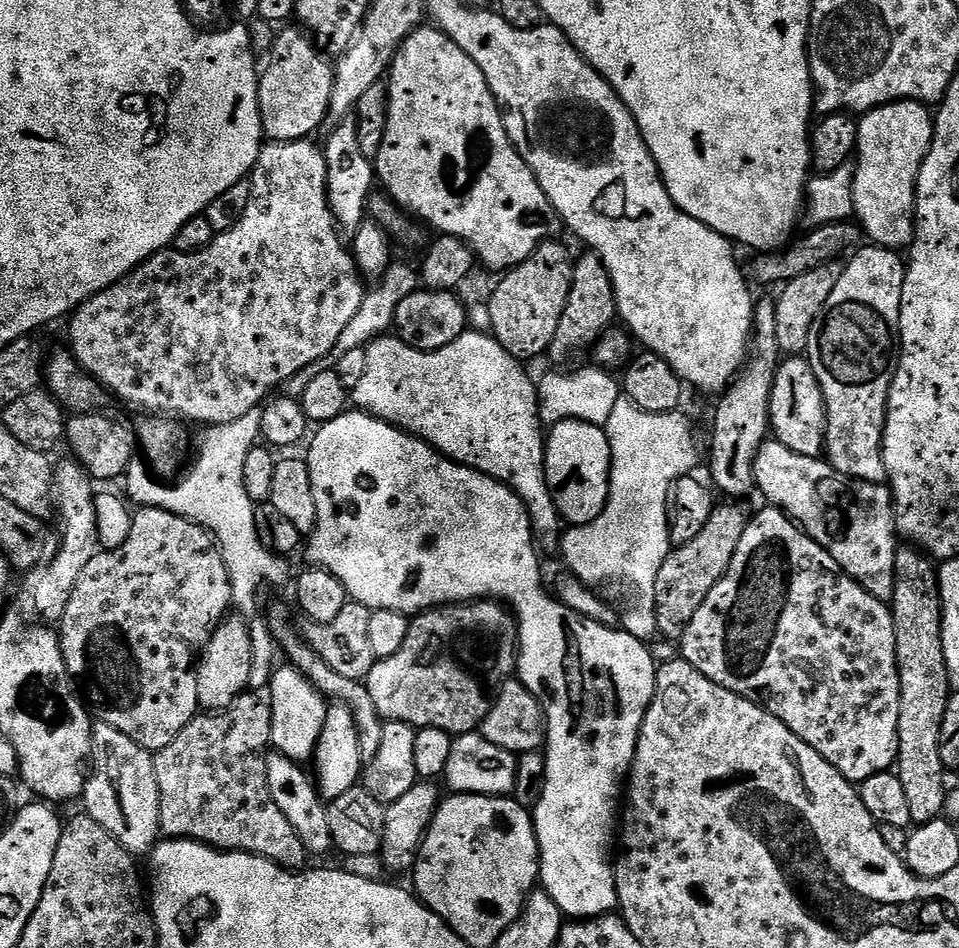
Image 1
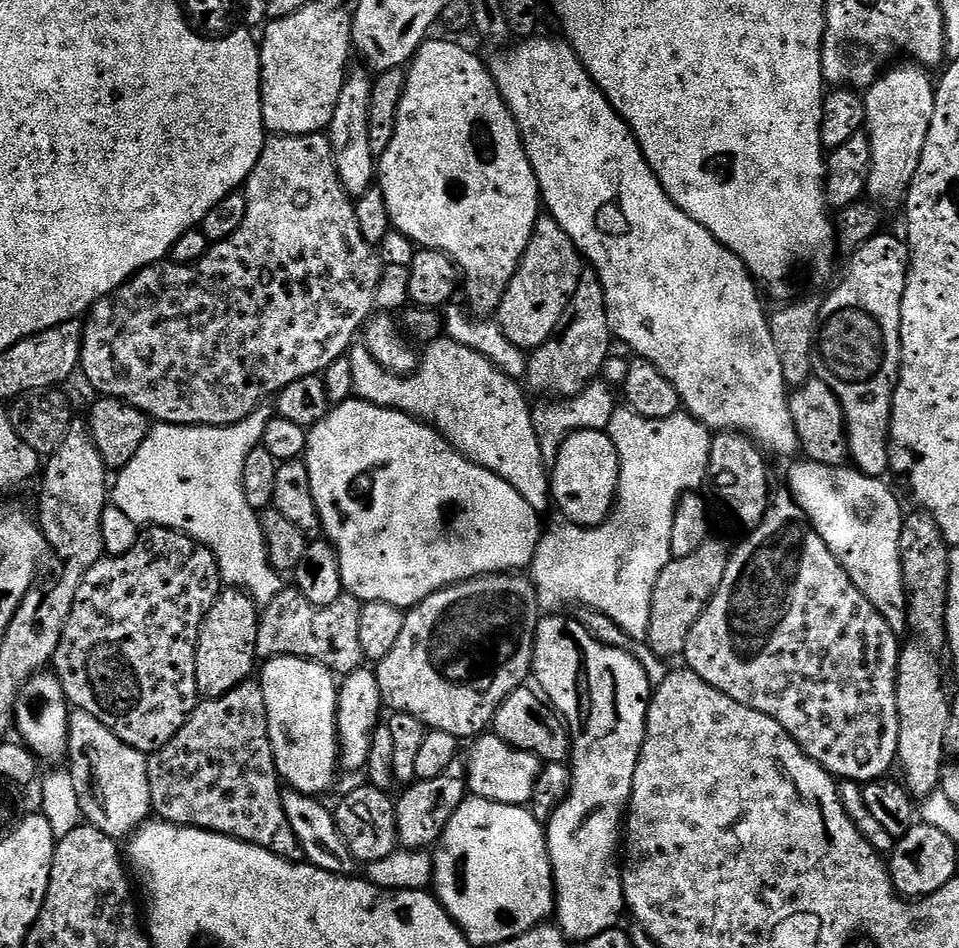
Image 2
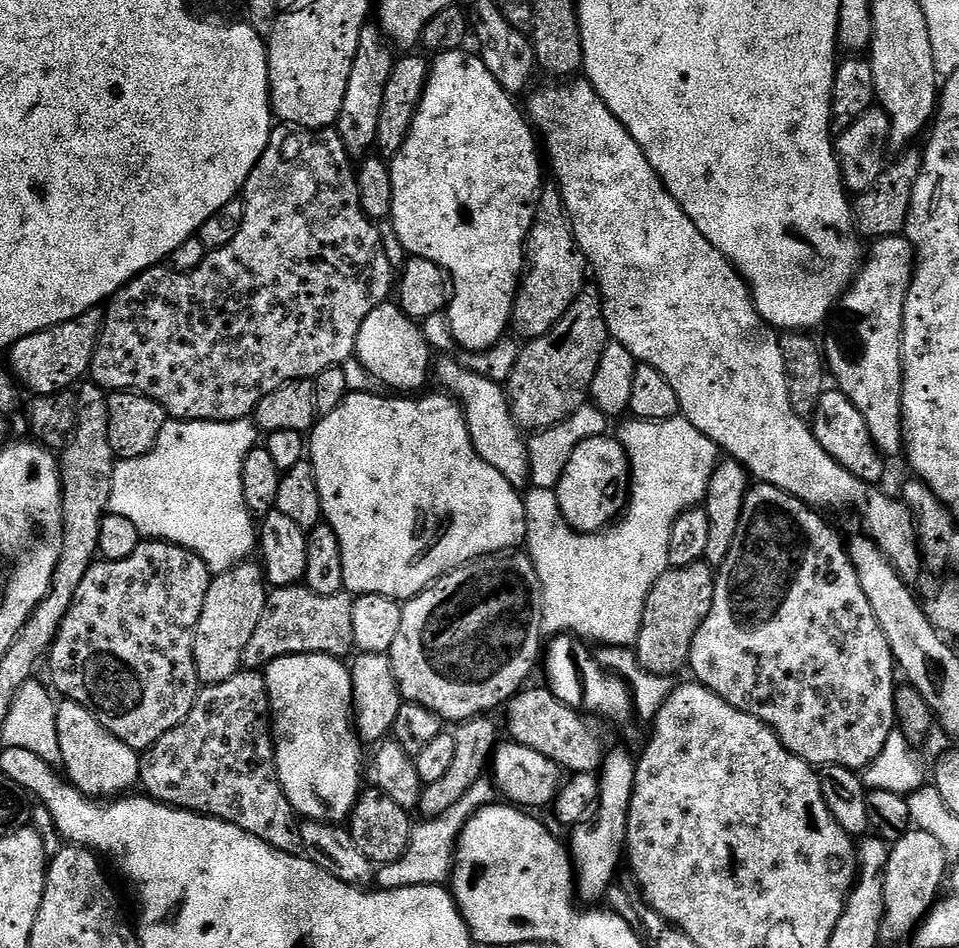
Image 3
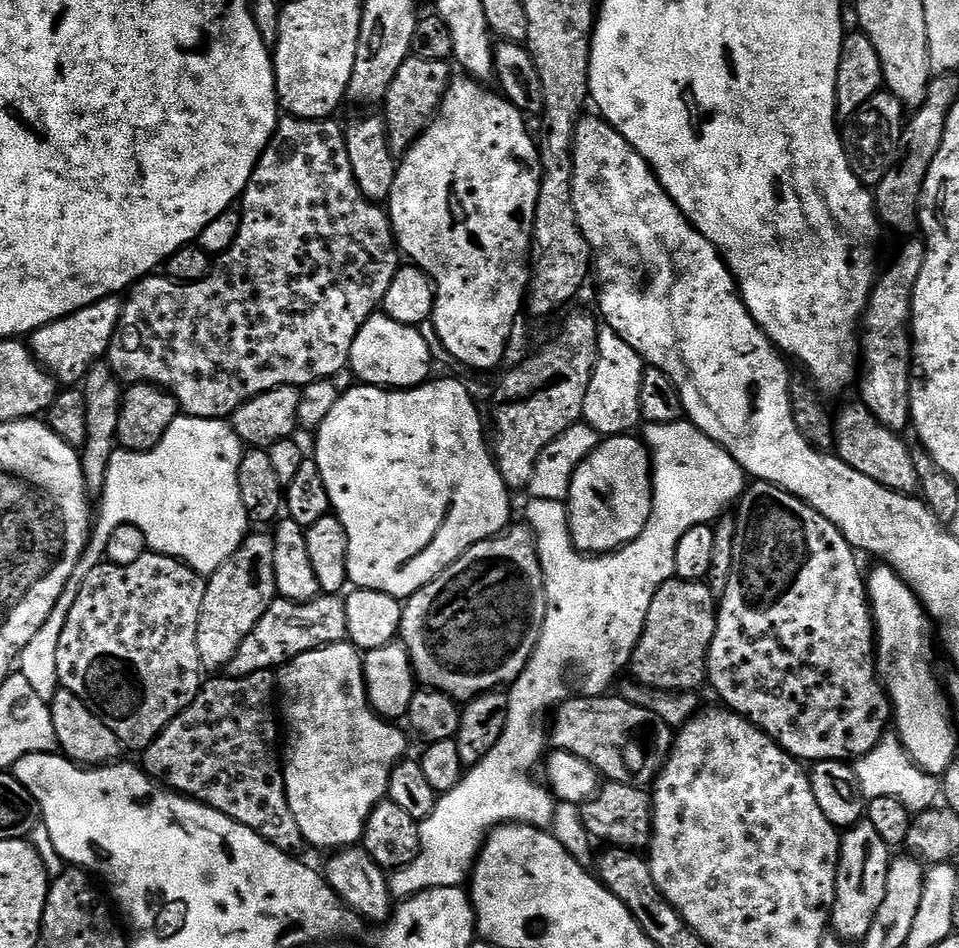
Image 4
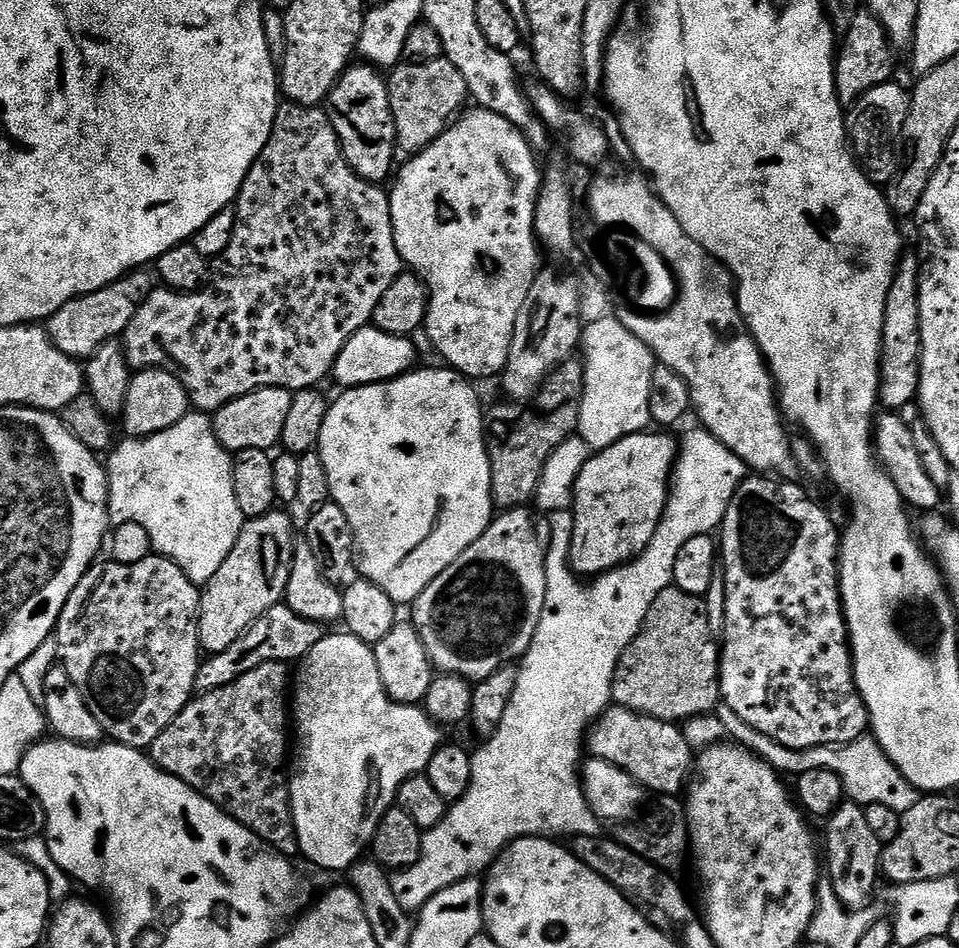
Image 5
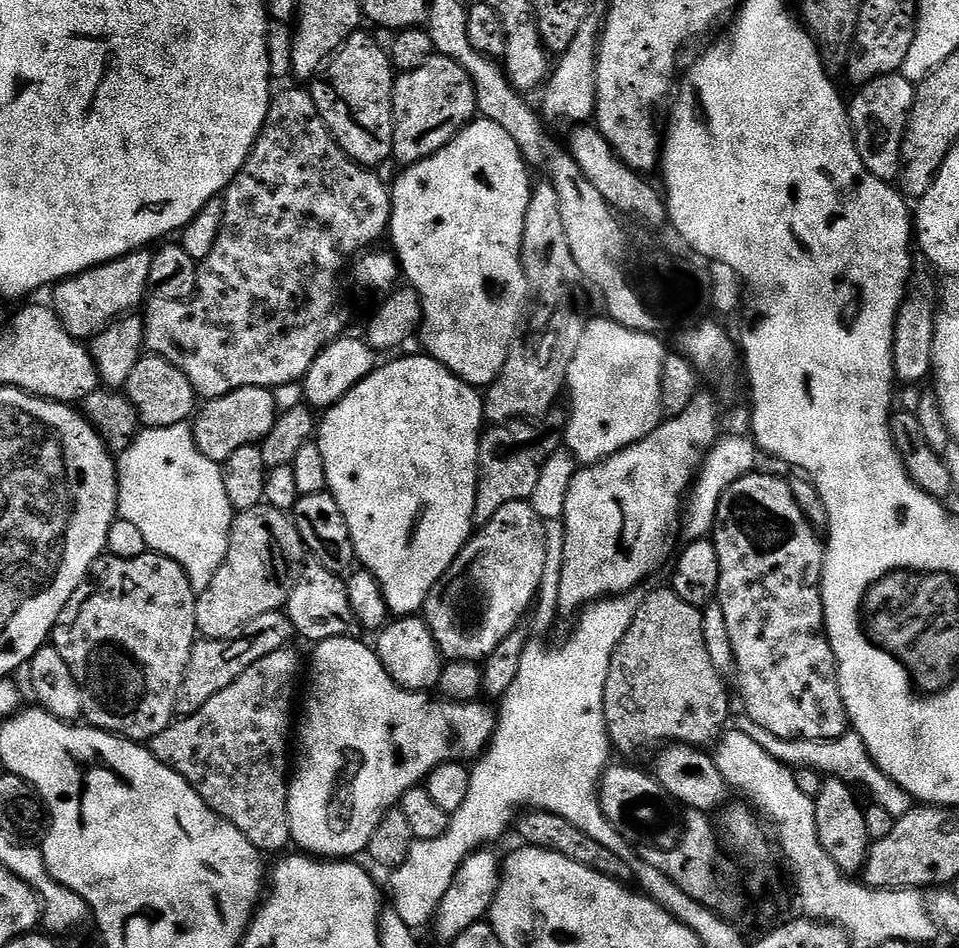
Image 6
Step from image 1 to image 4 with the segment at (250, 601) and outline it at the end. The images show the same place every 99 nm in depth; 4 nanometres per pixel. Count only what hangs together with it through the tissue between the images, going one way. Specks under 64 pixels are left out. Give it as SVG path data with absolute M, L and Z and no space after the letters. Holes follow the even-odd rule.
M183 414L177 415L175 422L170 426L170 430L166 430L166 434L162 438L162 442L158 442L158 446L154 446L151 452L129 452L127 450L117 450L113 452L110 458L110 466L106 470L106 482L104 483L104 491L99 495L100 500L100 512L98 508L98 515L93 517L92 530L89 533L89 539L87 546L84 547L82 558L78 560L78 565L74 568L70 579L66 582L66 586L63 587L63 592L59 596L58 602L54 606L54 610L50 612L50 616L47 618L46 623L42 626L42 629L38 630L37 634L26 644L18 657L18 670L29 681L31 687L36 691L37 695L46 703L51 703L53 698L60 691L59 678L58 678L58 643L62 636L63 627L66 626L66 619L70 614L70 609L74 606L74 601L78 598L78 592L82 588L82 582L85 581L87 574L102 564L106 559L106 547L110 542L110 535L114 534L114 530L118 526L123 524L133 524L138 526L138 530L142 530L142 534L146 538L148 548L151 551L162 554L163 556L169 556L175 560L180 560L183 564L188 564L195 570L199 576L209 577L218 571L225 562L232 557L234 553L240 549L241 544L244 543L245 536L250 532L250 521L246 510L242 506L242 494L238 490L238 466L242 466L242 458L246 451L246 445L244 441L238 438L238 434L232 428L231 423L228 420L207 420L206 418L194 418L193 416L186 416Z

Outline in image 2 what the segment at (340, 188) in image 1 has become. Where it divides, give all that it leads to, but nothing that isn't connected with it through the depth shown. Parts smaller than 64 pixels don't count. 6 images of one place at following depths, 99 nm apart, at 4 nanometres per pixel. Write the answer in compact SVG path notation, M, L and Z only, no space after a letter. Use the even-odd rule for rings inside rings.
M353 67L344 77L338 106L334 106L334 118L326 130L336 159L338 178L348 195L353 198L366 194L366 190L374 187L374 181L378 176L378 157L370 150L370 94L373 77L363 67L355 68Z

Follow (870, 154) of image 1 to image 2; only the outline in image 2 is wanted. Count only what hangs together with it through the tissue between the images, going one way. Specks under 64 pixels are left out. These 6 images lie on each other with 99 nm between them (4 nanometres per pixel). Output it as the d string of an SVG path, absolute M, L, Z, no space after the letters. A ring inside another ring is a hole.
M915 62L904 63L908 64L900 64L897 68L895 66L889 67L863 93L864 105L866 106L866 131L870 138L872 150L867 195L881 205L896 204L899 200L901 203L907 197L908 187L912 184L914 174L918 170L918 162L922 162L922 150L926 146L926 134L930 134L930 122L934 118L934 106L936 105L934 80L928 77L931 75L921 65Z

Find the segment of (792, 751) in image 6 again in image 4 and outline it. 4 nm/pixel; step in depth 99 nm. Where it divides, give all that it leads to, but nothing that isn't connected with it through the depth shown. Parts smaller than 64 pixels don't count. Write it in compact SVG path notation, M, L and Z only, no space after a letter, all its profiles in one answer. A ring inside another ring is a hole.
M894 732L885 733L875 748L855 761L854 770L856 781L859 782L859 788L867 801L874 798L895 798L914 816L928 811L941 797L939 779L913 762Z

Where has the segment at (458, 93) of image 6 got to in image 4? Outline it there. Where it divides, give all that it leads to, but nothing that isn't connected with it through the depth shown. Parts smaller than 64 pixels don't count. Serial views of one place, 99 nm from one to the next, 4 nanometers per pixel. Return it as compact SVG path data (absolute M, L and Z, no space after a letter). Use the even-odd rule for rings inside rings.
M413 55L398 66L398 74L394 74L394 82L390 82L390 90L382 101L382 119L392 156L403 158L412 149L413 142L431 126L433 118L440 111L440 99L454 79L454 73L448 67L450 64L447 60L434 62L431 58Z

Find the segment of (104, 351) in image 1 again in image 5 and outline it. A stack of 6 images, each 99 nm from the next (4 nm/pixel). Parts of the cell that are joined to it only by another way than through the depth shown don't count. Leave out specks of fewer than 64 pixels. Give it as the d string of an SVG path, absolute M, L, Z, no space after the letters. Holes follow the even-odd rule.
M281 103L274 118L270 142L266 142L254 166L250 166L250 174L246 174L246 182L242 182L242 190L236 198L234 238L230 238L230 246L217 263L221 264L217 268L215 265L210 283L198 292L173 292L160 286L149 294L146 302L136 305L134 318L130 326L126 326L122 337L122 347L129 366L133 370L161 368L174 374L174 378L178 378L188 392L191 407L204 414L215 414L222 406L259 388L286 388L298 393L303 388L323 385L323 380L333 375L336 359L347 340L372 324L372 315L378 302L382 302L382 294L386 294L390 282L394 282L394 278L398 278L402 271L398 246L394 242L392 202L389 193L380 188L383 187L379 183L363 180L346 162L338 134L323 107L307 108L305 104Z

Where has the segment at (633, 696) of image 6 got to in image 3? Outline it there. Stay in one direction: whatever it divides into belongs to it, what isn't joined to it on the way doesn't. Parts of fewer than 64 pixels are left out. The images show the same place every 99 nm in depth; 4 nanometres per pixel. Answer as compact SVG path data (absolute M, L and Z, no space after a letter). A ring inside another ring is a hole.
M707 562L691 564L685 568L672 568L650 590L648 605L642 614L640 636L634 645L636 656L646 670L655 676L675 677L689 667L690 650L694 646L694 634L706 622L714 602L714 568Z

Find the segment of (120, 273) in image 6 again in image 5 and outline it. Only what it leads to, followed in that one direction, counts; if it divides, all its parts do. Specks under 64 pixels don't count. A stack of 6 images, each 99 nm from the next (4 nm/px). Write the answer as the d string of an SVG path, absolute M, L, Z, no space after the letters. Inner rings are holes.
M144 270L129 272L118 282L94 294L77 296L76 299L66 302L66 306L62 306L62 310L58 310L46 322L46 331L54 346L71 360L84 362L102 345L111 344L117 338L123 337L126 326L130 326L134 318L136 305L146 302L146 298L154 291L153 277L148 277L146 273Z

